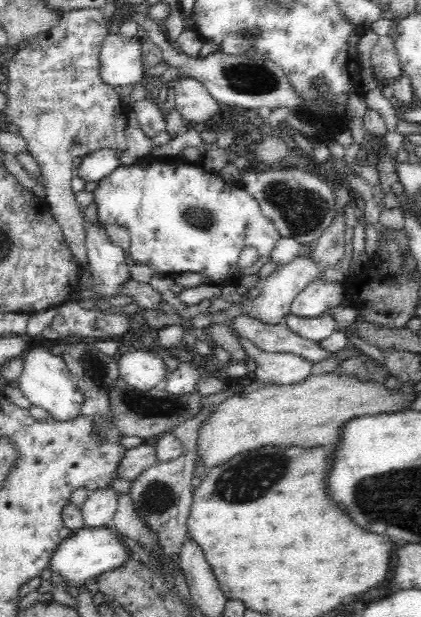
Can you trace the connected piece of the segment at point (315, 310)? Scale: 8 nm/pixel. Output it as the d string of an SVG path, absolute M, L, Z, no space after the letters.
M317 276L297 294L291 303L291 315L301 318L315 318L343 304L341 281L326 281Z

